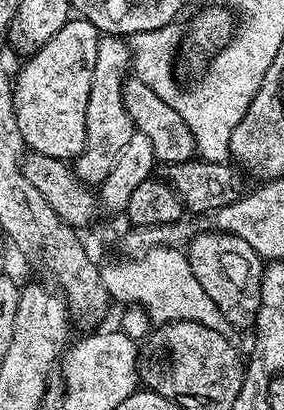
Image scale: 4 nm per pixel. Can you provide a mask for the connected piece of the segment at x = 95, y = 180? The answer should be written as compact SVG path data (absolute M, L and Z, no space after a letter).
M102 35L98 38L98 50L96 51L96 71L92 71L92 91L88 91L88 115L86 116L86 142L84 151L73 162L74 174L91 187L101 187L104 179L112 172L116 159L120 159L120 151L132 139L136 131L132 119L128 119L128 111L124 107L124 91L122 85L126 82L128 74L132 69L132 54L130 46L121 37Z

